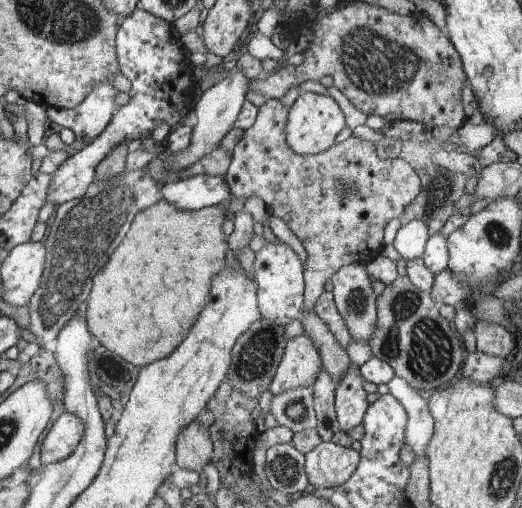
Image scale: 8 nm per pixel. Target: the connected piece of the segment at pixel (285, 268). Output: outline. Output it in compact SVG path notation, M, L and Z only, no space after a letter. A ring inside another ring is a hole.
M267 242L256 253L253 268L261 316L282 328L292 320L300 318L304 309L304 265L292 247Z

